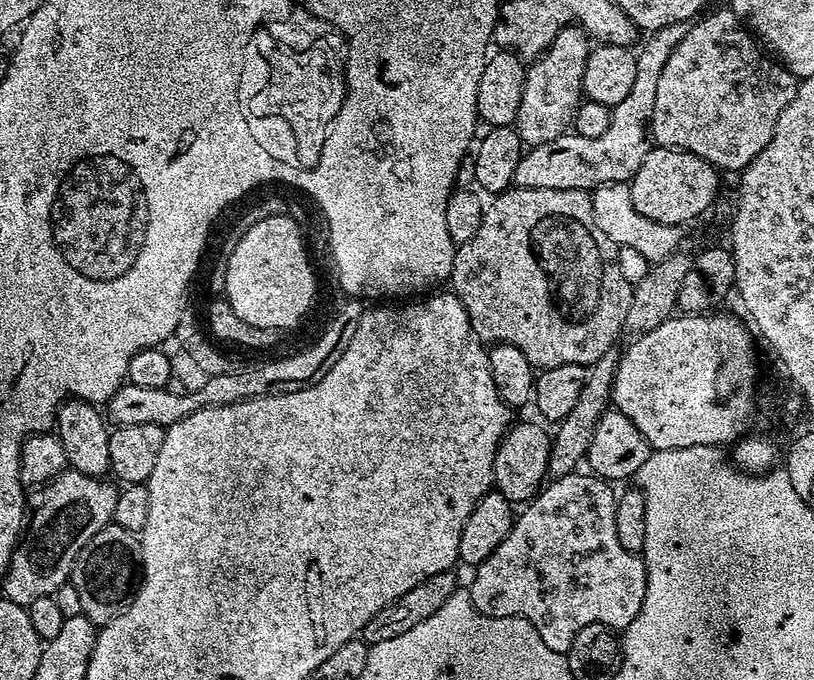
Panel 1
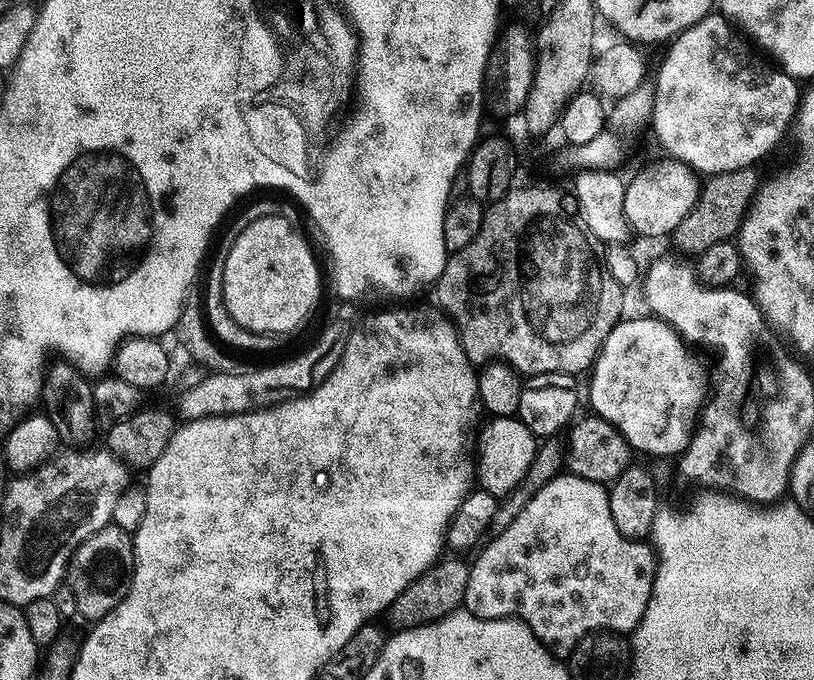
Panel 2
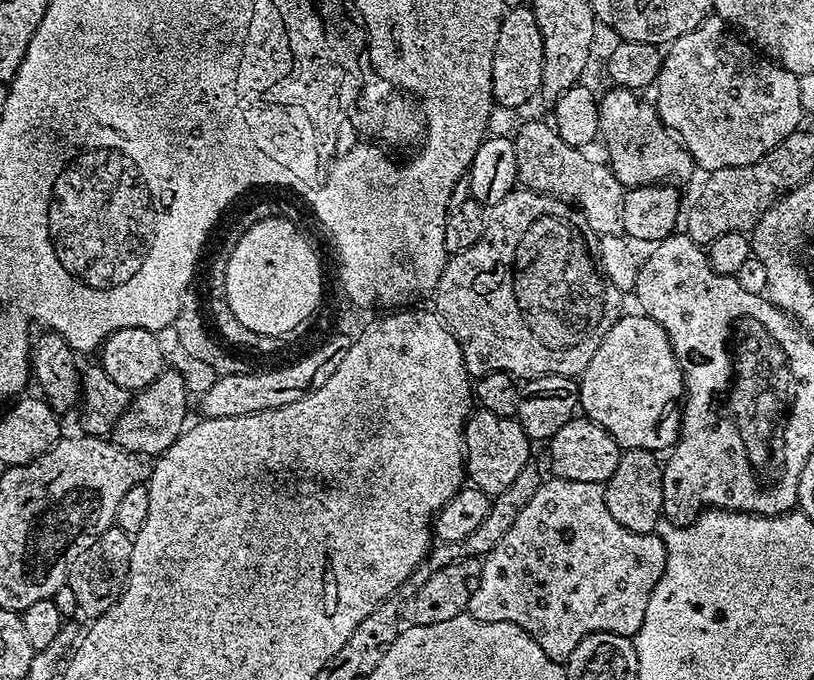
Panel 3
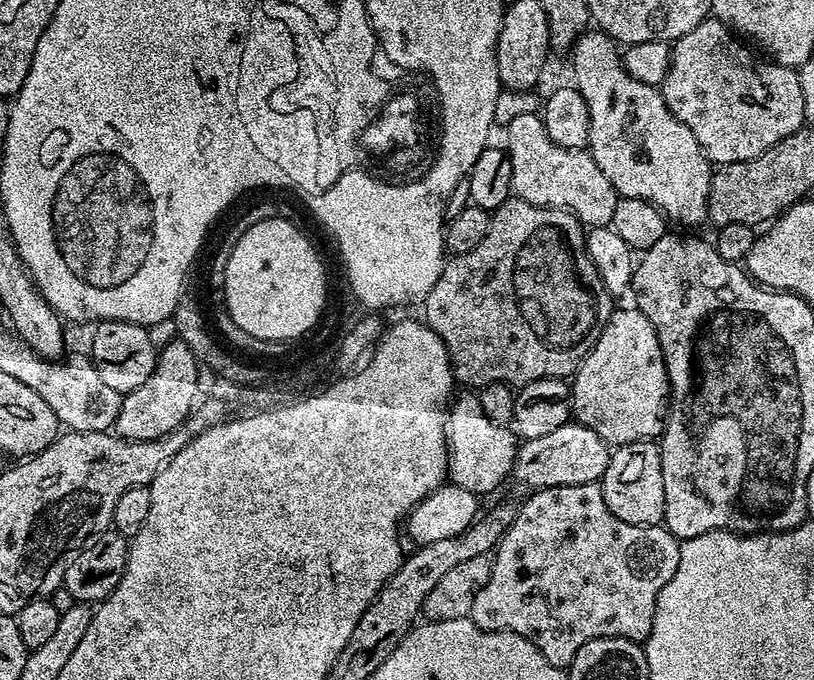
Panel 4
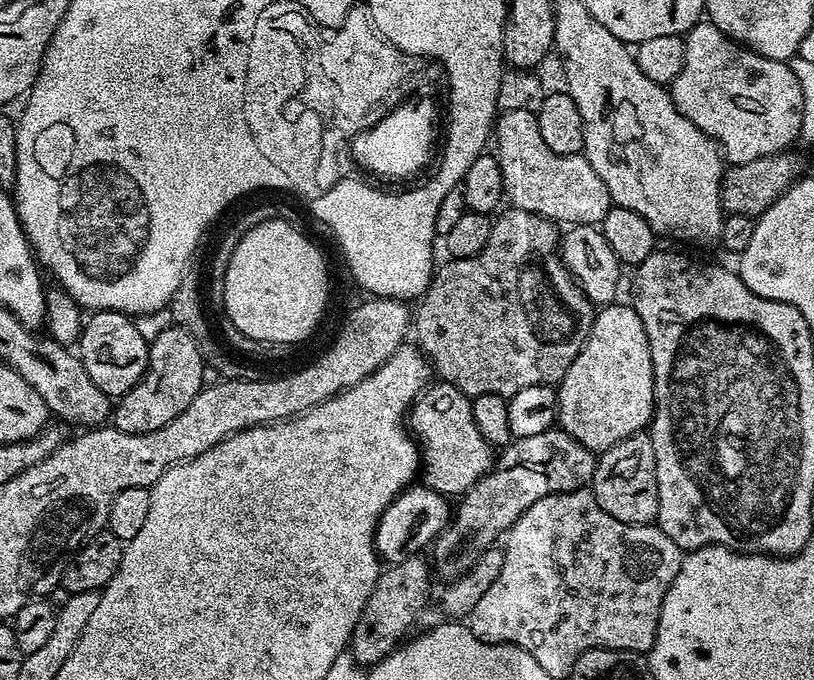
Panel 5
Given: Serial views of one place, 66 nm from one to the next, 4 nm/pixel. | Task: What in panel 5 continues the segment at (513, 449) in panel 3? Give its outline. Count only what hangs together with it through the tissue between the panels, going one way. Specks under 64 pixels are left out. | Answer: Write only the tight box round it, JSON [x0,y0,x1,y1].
[406,383,494,498]

